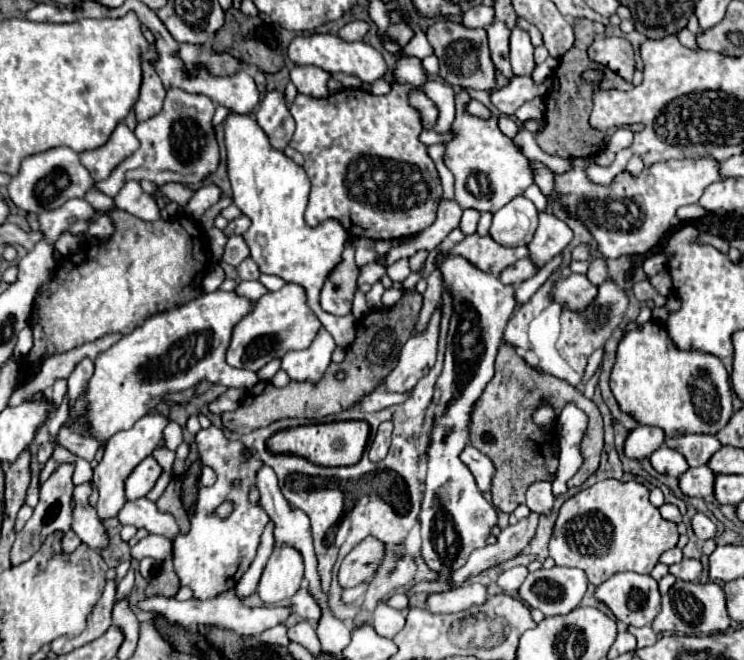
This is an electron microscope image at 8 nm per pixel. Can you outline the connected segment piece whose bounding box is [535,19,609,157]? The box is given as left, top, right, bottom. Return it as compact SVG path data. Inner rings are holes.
M577 19L575 25L575 43L571 47L571 51L567 51L561 57L559 67L553 73L553 93L547 95L545 99L545 129L543 133L535 135L537 145L549 153L549 155L559 155L559 157L593 157L601 147L607 145L609 141L609 133L601 133L601 131L593 131L587 123L589 113L591 113L591 105L593 105L593 85L587 85L579 79L581 71L585 69L593 69L595 63L587 57L587 49L593 43L595 35L599 33L599 25L595 21L587 21L587 19Z

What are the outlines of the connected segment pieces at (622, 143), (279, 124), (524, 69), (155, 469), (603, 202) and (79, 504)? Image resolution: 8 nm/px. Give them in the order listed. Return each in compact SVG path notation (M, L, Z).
M619 128L611 137L607 149L618 153L619 151L628 148L633 142L634 134L628 128Z
M273 89L265 93L265 99L261 101L257 111L257 123L267 133L275 149L283 151L289 145L295 133L295 121L289 113L289 105L283 97L283 91Z
M513 27L513 33L511 33L511 65L517 77L531 75L535 69L533 45L529 41L529 35L517 27Z
M153 455L145 457L131 471L131 475L127 477L127 481L125 481L125 497L129 501L139 499L139 497L145 497L151 491L151 487L155 485L155 481L159 479L159 475L161 475L161 467L155 461L155 457Z
M699 157L671 159L651 165L649 169L643 169L637 179L625 171L615 179L615 183L611 183L611 187L593 185L585 175L585 167L573 167L565 175L555 175L555 191L573 217L587 225L591 235L597 239L603 257L615 259L621 255L647 253L653 249L657 241L677 224L677 209L697 203L711 183L723 179L725 177L721 177L717 159Z
M77 485L73 493L73 531L79 535L79 539L89 545L91 549L103 551L109 545L109 533L103 525L103 521L97 517L95 507L89 503L91 485Z

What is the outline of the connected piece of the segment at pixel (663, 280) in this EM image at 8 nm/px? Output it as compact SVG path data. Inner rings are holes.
M665 269L659 271L657 275L649 277L649 281L651 281L651 285L653 285L663 297L667 297L667 295L671 293L671 277L669 277L669 273L667 273Z

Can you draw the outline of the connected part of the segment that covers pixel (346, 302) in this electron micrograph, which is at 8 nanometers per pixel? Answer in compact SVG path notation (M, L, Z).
M355 249L343 251L343 261L327 277L321 289L321 309L331 315L351 313L351 303L357 291L357 265L353 261Z

